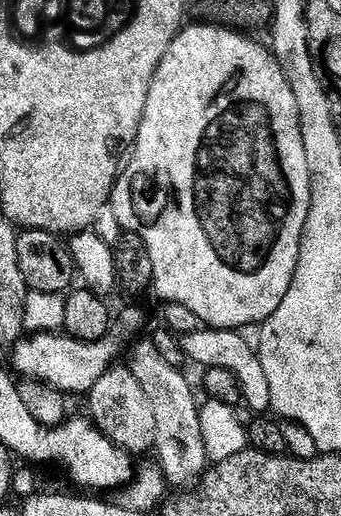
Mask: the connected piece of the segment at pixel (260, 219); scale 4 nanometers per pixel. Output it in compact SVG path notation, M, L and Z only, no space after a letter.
M191 23L179 32L169 51L165 51L165 59L161 59L157 75L153 75L137 139L129 150L129 160L122 166L109 202L120 230L141 235L149 259L153 259L153 293L160 297L160 302L189 307L189 311L194 311L202 319L204 326L212 329L243 331L246 325L259 327L275 314L277 307L281 307L281 299L289 295L289 287L297 271L303 233L307 230L311 210L309 155L305 151L297 95L293 93L287 73L279 65L279 58L266 44L258 45L255 41L258 40L206 23Z

